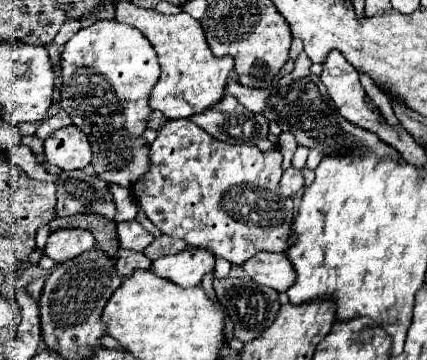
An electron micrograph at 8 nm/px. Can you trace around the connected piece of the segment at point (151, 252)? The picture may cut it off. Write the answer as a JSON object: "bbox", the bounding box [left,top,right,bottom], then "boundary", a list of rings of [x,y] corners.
{"bbox":[145,235,187,261],"boundary":[[[159,235],[153,239],[153,243],[145,249],[145,255],[153,261],[153,259],[159,259],[163,255],[171,255],[171,253],[179,253],[187,249],[187,243],[183,243],[181,239],[175,239],[175,237],[167,237],[167,235]]]}

